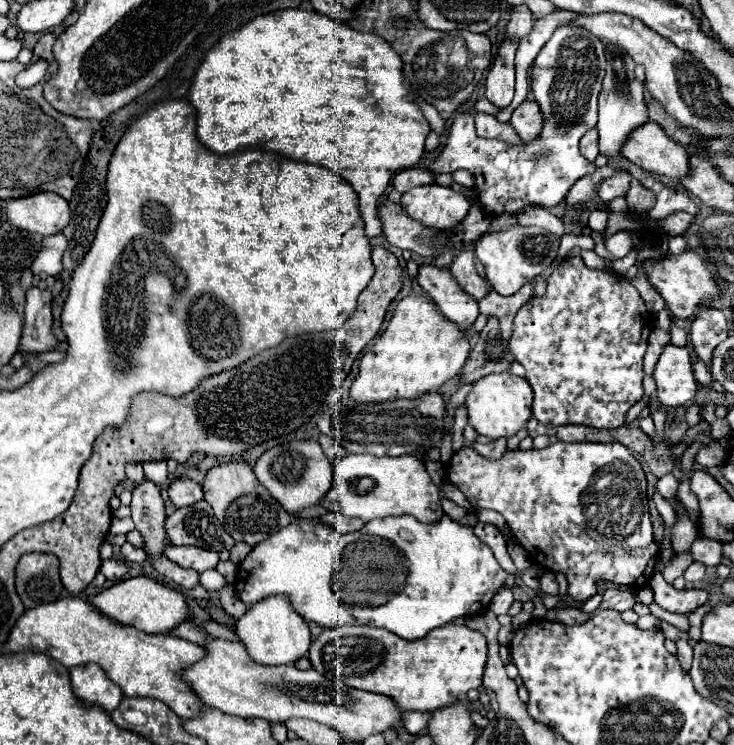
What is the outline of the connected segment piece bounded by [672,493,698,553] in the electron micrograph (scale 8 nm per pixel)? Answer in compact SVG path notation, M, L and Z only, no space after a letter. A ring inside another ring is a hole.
M676 493L676 501L678 501L678 505L676 505L676 511L674 511L674 513L676 513L676 523L674 523L674 527L672 527L672 547L674 547L678 553L682 553L682 551L690 549L690 545L694 543L694 539L696 539L696 535L698 535L698 529L696 529L696 525L690 521L686 507L680 503L678 493Z

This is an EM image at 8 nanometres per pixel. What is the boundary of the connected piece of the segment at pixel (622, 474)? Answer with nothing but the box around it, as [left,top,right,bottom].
[446,443,658,601]

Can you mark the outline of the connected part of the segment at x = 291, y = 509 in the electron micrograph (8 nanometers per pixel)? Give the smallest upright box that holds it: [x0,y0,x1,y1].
[254,439,332,515]

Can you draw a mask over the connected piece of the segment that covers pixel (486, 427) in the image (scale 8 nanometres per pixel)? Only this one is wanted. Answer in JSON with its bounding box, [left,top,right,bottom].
[466,371,532,439]

